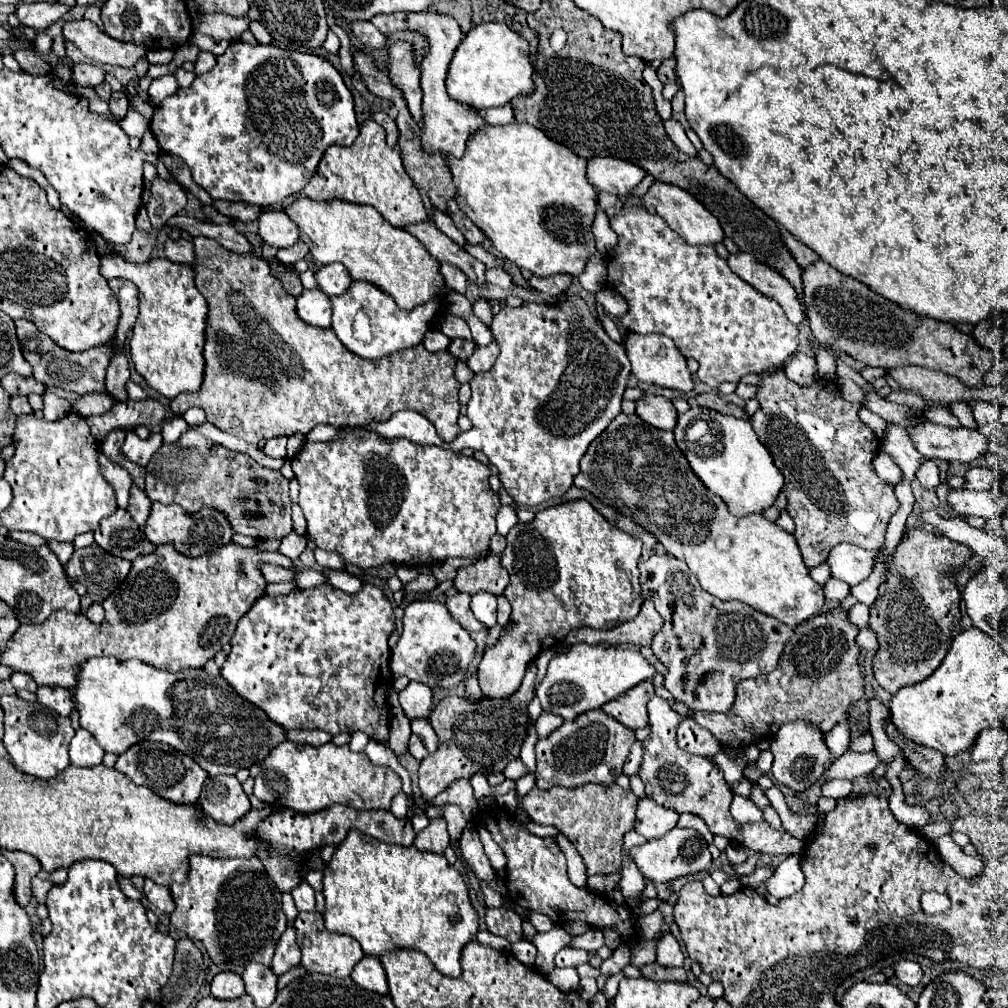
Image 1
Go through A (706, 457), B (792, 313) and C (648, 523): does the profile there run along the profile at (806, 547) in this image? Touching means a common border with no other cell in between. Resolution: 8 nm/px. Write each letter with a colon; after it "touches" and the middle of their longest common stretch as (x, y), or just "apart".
A: touches (769, 453)
B: apart
C: touches (800, 551)

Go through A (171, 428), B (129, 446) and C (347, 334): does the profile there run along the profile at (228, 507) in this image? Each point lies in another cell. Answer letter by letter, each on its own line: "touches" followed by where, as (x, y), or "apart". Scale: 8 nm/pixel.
A: touches (177, 440)
B: touches (153, 454)
C: apart

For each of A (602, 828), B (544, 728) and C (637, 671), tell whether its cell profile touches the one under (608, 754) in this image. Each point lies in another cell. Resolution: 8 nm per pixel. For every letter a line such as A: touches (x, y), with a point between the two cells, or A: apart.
A: touches (573, 787)
B: touches (552, 731)
C: touches (587, 711)

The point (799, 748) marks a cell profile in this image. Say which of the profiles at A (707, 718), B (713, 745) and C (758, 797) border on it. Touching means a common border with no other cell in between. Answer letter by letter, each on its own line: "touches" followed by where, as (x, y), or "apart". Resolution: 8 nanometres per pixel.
A: touches (802, 722)
B: apart
C: apart

